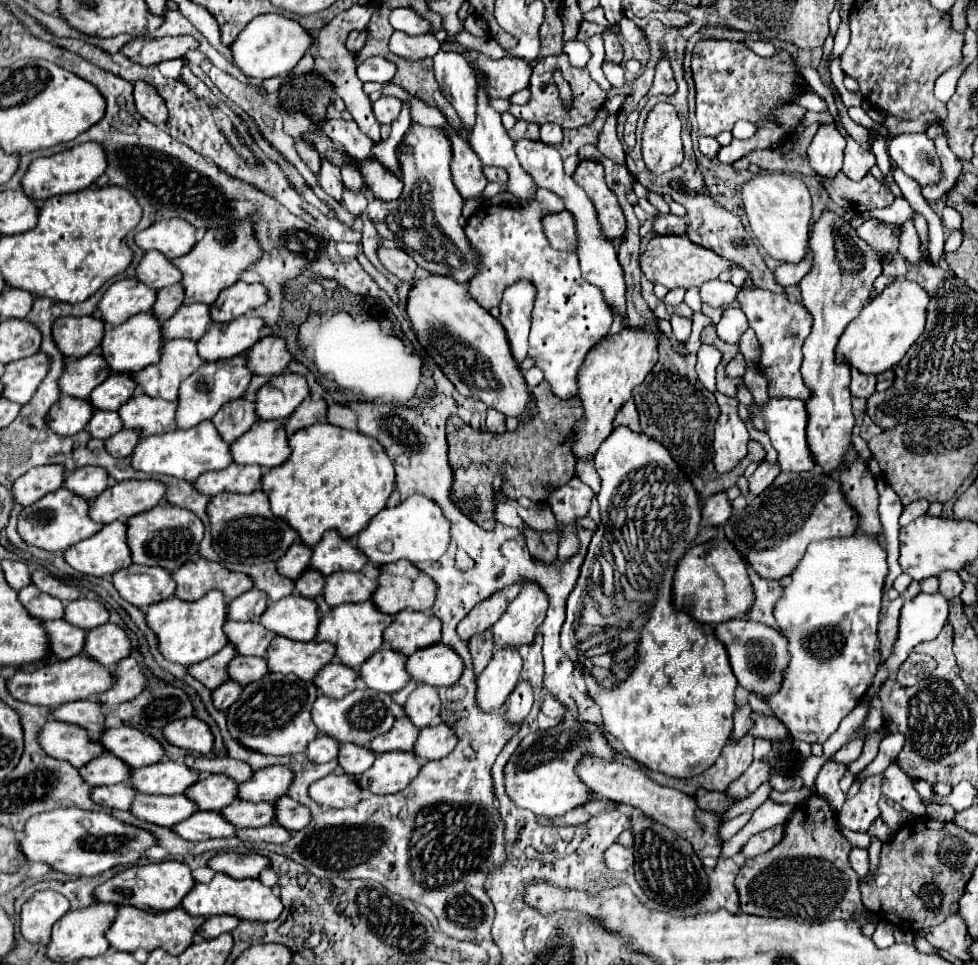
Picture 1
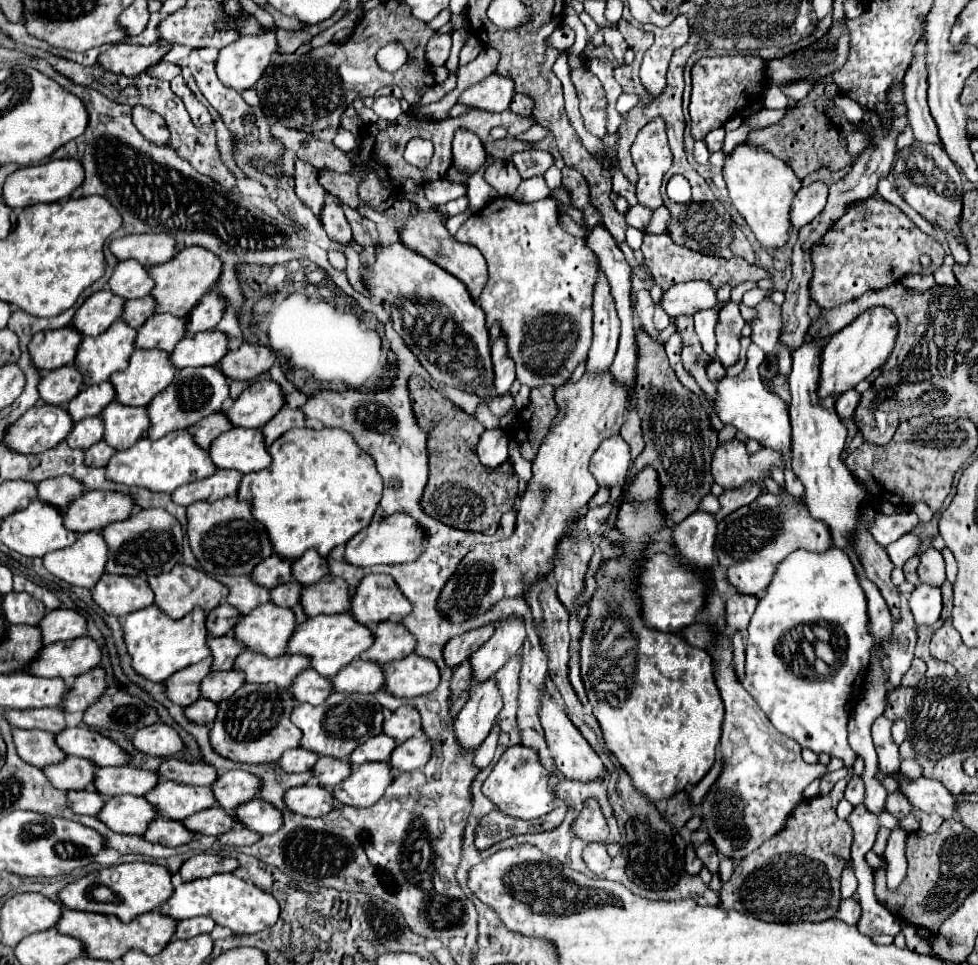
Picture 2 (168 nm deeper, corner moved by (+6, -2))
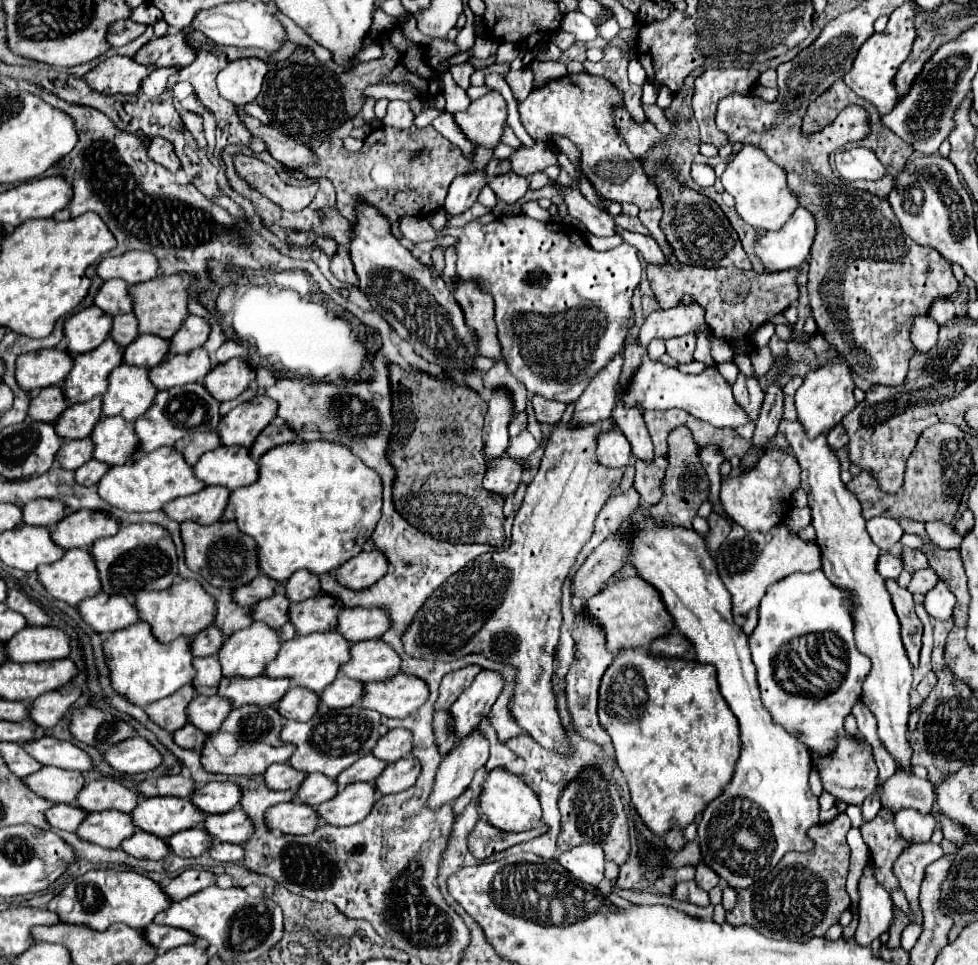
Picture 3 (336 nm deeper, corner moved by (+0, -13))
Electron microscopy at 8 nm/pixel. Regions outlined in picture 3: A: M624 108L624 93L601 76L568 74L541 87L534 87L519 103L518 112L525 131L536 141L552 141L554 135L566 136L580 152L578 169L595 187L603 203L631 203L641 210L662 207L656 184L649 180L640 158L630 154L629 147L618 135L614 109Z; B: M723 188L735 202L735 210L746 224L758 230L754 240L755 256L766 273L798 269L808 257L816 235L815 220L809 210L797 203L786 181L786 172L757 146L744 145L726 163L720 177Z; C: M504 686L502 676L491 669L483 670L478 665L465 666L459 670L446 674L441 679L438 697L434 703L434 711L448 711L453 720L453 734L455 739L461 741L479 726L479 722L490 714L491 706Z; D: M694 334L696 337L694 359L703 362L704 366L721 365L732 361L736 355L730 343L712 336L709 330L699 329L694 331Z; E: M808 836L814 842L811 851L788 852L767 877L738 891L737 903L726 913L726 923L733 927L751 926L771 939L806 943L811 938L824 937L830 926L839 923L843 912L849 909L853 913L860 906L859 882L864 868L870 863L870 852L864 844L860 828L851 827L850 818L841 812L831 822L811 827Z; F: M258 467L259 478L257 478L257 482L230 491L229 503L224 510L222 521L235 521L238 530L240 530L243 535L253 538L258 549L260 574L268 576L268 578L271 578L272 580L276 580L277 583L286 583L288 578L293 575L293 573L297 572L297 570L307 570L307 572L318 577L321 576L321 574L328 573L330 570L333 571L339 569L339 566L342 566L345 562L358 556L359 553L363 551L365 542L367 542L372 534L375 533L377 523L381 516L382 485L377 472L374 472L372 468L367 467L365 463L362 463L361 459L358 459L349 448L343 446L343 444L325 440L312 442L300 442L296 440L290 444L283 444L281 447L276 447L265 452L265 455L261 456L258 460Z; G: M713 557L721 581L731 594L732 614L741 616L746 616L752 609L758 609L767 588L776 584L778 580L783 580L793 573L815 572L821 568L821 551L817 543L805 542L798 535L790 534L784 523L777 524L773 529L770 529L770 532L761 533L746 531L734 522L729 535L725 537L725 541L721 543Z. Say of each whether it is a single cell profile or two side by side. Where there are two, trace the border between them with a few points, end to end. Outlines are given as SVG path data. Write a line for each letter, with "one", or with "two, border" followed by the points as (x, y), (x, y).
A: one
B: two, border (798, 205), (788, 220), (778, 229), (760, 230), (758, 232)
C: two, border (481, 671), (474, 676), (470, 684), (452, 702), (448, 710)
D: two, border (710, 333), (709, 351), (710, 356), (716, 363)
E: two, border (852, 827), (845, 834), (850, 852), (845, 878), (845, 891), (849, 898), (849, 908)
F: one
G: one

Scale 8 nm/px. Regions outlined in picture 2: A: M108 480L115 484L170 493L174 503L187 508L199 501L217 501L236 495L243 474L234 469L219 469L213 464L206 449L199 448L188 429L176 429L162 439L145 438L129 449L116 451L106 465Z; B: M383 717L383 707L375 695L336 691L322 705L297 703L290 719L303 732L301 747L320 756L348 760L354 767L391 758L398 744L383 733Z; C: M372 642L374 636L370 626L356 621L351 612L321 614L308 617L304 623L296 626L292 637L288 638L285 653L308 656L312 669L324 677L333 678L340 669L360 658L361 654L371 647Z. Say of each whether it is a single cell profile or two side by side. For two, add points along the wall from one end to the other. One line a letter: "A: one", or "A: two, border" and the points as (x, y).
A: two, border (217, 470), (209, 476), (178, 486), (170, 494)
B: two, border (382, 732), (363, 742), (348, 759)
C: one

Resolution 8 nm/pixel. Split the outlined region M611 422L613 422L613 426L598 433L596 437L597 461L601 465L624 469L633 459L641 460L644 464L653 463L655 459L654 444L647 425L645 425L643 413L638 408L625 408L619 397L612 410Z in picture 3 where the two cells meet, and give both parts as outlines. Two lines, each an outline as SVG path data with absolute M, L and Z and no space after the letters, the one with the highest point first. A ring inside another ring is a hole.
M619 397L612 410L611 422L629 441L633 459L641 460L644 464L653 463L654 444L645 425L643 413L638 408L625 408Z
M610 427L596 437L597 461L608 468L622 468L633 460L629 441L619 428Z

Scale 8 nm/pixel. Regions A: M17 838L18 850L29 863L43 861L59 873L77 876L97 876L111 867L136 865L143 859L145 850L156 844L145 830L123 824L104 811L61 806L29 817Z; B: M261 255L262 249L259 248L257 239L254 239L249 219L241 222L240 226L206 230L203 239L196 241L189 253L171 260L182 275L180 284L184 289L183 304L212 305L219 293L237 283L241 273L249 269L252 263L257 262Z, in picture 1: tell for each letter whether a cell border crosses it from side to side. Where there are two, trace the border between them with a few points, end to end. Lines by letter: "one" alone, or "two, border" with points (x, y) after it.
A: one
B: one

